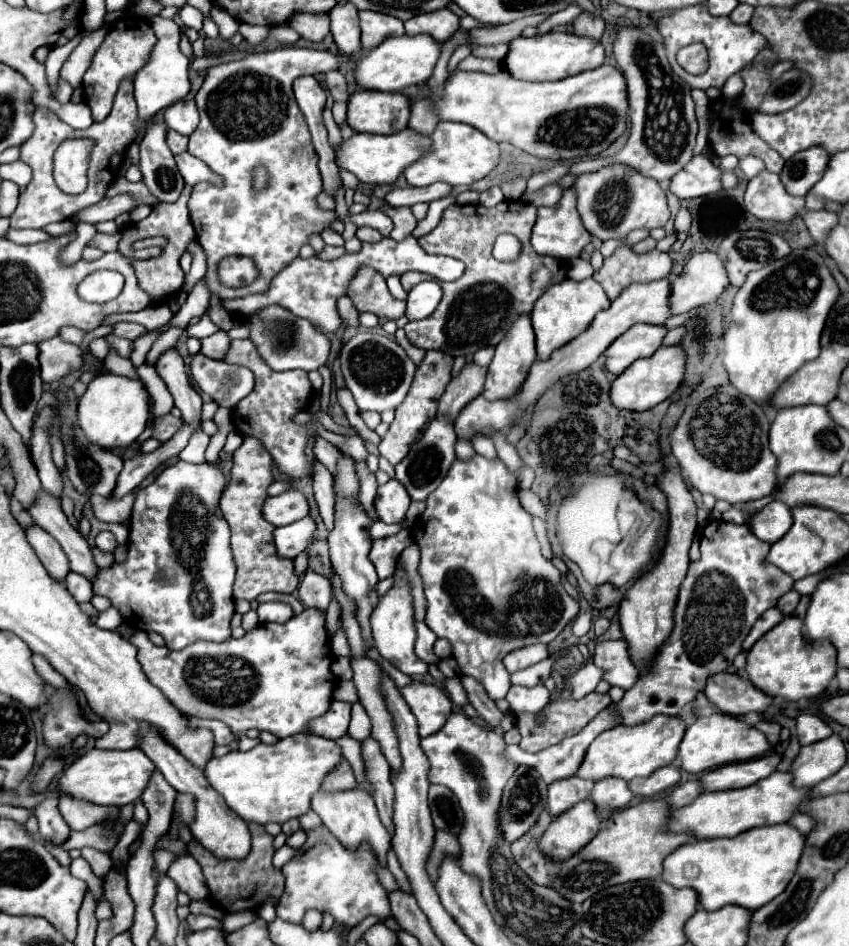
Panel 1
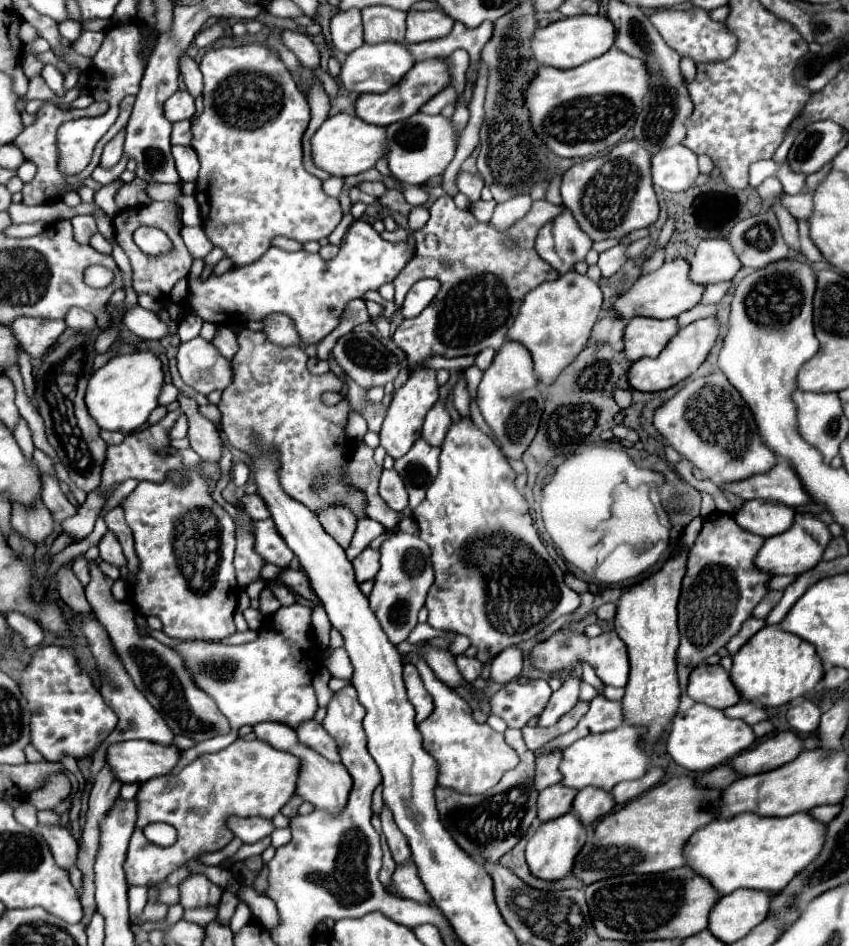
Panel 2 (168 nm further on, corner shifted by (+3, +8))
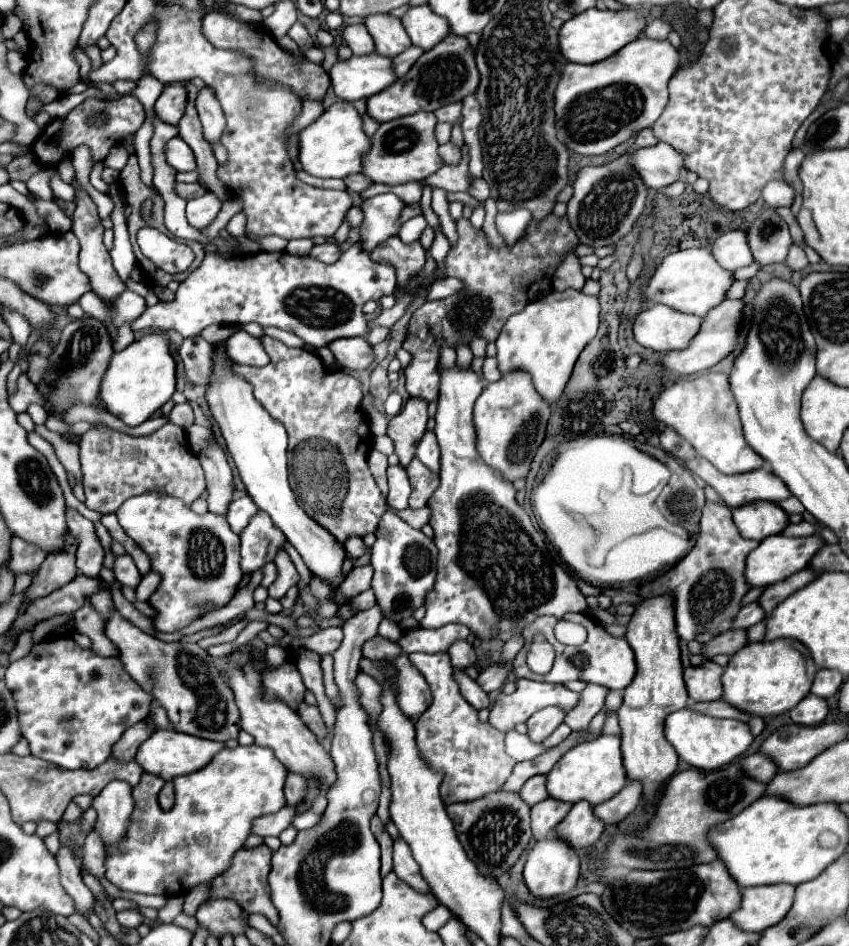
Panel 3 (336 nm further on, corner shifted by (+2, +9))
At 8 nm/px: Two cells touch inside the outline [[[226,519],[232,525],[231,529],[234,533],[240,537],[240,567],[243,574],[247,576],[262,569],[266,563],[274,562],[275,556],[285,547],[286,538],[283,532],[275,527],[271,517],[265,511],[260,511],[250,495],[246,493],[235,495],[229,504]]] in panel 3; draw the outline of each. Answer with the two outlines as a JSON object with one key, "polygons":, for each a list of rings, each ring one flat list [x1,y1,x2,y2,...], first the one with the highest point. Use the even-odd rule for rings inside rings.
{"polygons":[[[241,493,235,495,235,498,229,504,226,519,232,525,231,529,233,529,234,533,239,534,243,531,243,528,247,527,251,518,257,515,258,511,260,509,250,495]],[[258,511,247,527,238,534,240,537,240,567,243,574,251,576,266,563,274,562,285,547,286,538,275,527,265,511]]]}

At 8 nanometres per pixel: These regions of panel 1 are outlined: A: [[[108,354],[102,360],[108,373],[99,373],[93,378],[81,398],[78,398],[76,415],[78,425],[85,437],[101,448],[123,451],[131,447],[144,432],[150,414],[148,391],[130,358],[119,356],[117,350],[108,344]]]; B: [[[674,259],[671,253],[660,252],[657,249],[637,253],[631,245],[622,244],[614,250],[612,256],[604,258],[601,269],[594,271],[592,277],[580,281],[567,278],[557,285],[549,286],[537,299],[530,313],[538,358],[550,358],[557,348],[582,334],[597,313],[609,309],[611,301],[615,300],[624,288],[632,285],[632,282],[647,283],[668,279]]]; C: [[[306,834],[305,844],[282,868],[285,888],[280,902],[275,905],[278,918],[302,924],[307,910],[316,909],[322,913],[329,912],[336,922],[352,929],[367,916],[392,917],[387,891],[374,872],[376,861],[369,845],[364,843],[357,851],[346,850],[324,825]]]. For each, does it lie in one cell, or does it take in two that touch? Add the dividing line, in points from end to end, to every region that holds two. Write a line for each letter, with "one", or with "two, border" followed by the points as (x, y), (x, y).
A: two, border (109, 372), (136, 378), (141, 381)
B: two, border (592, 276), (602, 289), (610, 301)
C: one

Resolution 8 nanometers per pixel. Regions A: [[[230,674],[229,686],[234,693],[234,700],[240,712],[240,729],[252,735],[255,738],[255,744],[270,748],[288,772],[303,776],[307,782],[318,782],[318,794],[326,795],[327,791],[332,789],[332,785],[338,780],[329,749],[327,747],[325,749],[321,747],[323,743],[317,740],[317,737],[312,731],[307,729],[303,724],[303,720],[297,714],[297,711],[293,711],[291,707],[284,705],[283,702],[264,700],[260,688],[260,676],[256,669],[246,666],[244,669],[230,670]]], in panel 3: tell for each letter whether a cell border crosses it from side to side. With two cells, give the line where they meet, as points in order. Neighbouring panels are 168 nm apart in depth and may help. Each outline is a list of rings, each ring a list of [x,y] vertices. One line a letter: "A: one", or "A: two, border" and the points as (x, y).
A: one

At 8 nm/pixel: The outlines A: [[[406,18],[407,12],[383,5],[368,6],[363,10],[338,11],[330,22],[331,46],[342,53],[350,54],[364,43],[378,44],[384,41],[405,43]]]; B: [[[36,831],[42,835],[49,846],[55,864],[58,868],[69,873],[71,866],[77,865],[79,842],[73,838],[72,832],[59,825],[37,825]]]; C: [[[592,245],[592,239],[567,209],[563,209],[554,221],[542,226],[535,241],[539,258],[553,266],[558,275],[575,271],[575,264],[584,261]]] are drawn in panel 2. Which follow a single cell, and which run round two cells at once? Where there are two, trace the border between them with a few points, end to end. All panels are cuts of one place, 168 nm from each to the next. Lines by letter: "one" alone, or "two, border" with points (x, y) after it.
A: two, border (361, 10), (362, 33), (365, 42)
B: one
C: one

